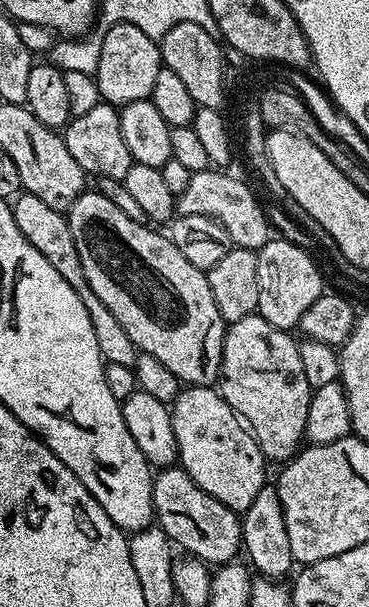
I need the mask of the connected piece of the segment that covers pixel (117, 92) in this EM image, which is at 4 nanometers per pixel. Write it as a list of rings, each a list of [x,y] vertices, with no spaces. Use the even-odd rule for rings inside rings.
[[[112,24],[101,33],[98,59],[98,89],[103,101],[115,106],[148,100],[156,86],[156,74],[163,68],[159,41],[148,38],[144,30],[131,24]]]

